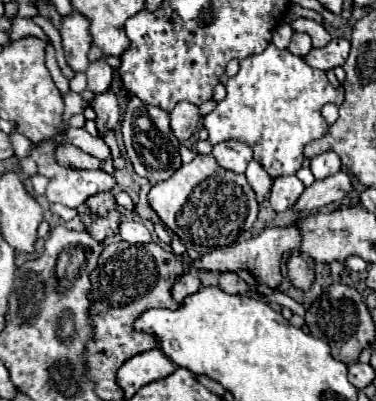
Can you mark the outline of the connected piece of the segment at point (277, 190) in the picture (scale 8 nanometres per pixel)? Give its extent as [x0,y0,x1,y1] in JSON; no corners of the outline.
[270,176,304,213]

